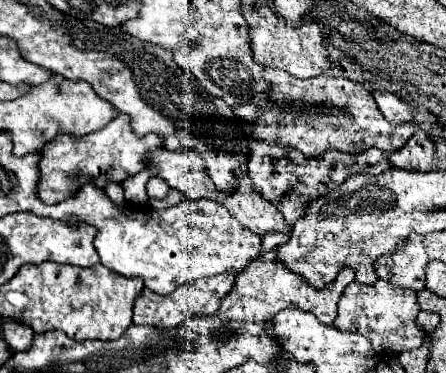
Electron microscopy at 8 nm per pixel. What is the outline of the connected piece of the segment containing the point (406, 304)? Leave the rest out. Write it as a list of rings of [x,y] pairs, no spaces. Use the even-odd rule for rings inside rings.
[[[377,280],[373,286],[351,282],[349,288],[345,288],[345,292],[341,294],[339,314],[333,324],[341,332],[357,332],[369,338],[375,352],[381,356],[399,356],[405,350],[419,348],[425,340],[423,330],[415,322],[417,314],[417,292],[409,288],[401,288],[387,280]]]

